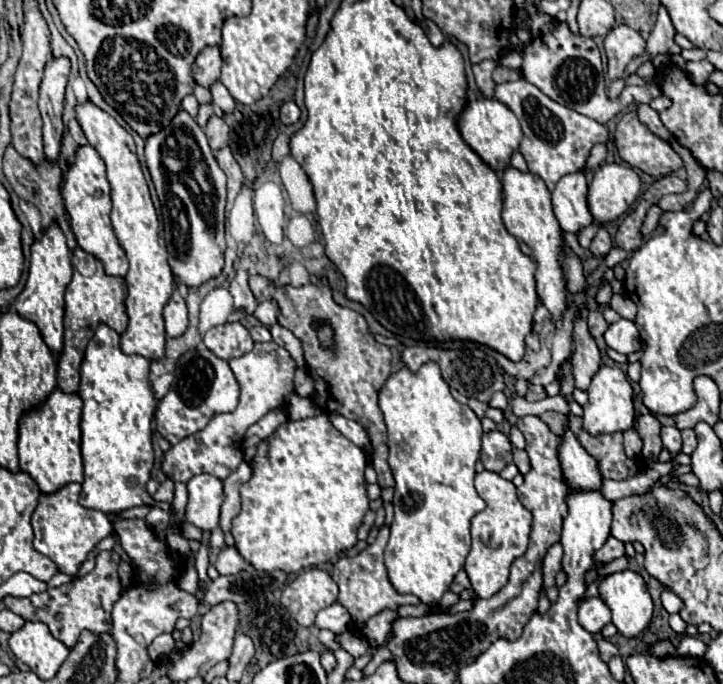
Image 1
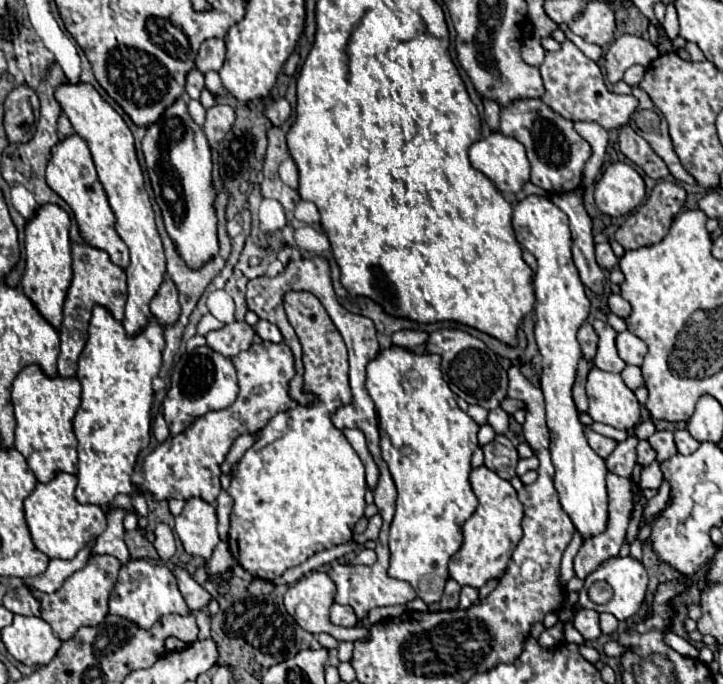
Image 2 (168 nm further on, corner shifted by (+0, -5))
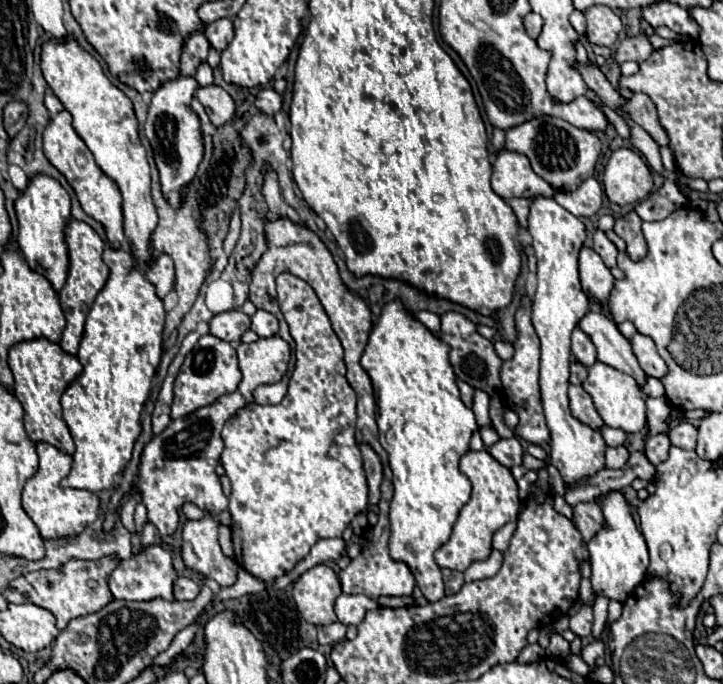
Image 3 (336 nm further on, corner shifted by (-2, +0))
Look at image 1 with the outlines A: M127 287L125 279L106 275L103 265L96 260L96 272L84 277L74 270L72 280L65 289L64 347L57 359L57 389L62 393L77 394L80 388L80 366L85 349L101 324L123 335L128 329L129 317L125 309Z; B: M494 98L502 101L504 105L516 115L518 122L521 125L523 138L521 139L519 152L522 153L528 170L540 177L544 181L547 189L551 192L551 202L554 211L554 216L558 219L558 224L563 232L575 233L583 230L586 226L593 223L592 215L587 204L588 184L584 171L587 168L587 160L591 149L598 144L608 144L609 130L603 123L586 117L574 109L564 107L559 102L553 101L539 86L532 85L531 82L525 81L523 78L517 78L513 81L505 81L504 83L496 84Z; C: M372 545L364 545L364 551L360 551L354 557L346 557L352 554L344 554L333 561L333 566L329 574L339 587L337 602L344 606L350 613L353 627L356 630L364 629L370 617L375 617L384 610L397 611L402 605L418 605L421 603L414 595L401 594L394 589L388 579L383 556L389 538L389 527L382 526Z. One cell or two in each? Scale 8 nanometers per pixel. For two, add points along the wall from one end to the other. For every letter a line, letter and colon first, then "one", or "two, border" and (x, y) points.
A: one
B: two, border (583, 171), (568, 172), (557, 182), (551, 192)
C: one

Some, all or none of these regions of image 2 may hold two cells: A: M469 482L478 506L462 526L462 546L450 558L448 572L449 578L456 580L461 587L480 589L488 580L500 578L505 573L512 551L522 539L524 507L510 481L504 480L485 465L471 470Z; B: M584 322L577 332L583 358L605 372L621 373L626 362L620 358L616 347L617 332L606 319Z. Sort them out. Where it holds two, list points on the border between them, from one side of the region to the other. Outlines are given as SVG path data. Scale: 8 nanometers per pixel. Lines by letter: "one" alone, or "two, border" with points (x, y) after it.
A: one
B: two, border (590, 320), (591, 327), (597, 336), (596, 355), (592, 363)

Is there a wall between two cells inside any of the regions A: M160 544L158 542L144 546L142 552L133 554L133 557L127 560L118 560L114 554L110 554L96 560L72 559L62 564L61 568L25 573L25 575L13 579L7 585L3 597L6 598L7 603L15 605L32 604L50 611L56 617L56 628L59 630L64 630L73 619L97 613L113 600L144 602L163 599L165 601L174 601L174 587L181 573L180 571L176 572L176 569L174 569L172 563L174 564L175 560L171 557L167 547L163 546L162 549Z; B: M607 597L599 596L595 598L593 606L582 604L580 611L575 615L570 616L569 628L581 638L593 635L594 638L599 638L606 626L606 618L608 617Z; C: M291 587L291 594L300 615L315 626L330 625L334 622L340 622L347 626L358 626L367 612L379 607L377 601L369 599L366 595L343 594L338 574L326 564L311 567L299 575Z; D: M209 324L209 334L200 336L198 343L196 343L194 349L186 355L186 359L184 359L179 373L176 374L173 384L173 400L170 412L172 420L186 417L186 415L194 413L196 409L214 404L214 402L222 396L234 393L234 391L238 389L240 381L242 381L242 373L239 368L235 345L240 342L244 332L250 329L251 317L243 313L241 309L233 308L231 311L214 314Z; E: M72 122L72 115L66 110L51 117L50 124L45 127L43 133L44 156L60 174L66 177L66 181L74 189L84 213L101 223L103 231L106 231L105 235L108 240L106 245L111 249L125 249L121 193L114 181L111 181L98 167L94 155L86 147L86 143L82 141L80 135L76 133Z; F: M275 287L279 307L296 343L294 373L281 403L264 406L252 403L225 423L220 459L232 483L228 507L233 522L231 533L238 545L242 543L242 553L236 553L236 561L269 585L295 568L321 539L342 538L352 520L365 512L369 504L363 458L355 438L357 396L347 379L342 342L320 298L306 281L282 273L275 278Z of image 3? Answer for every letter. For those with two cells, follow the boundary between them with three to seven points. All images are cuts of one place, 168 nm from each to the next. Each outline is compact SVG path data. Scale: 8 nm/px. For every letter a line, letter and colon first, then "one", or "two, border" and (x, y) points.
A: two, border (120, 560), (111, 571), (107, 581), (113, 599)
B: two, border (593, 606), (593, 620), (591, 634)
C: two, border (342, 594), (333, 602), (333, 611), (337, 621)
D: two, border (209, 334), (213, 334), (234, 345)
E: one
F: one

